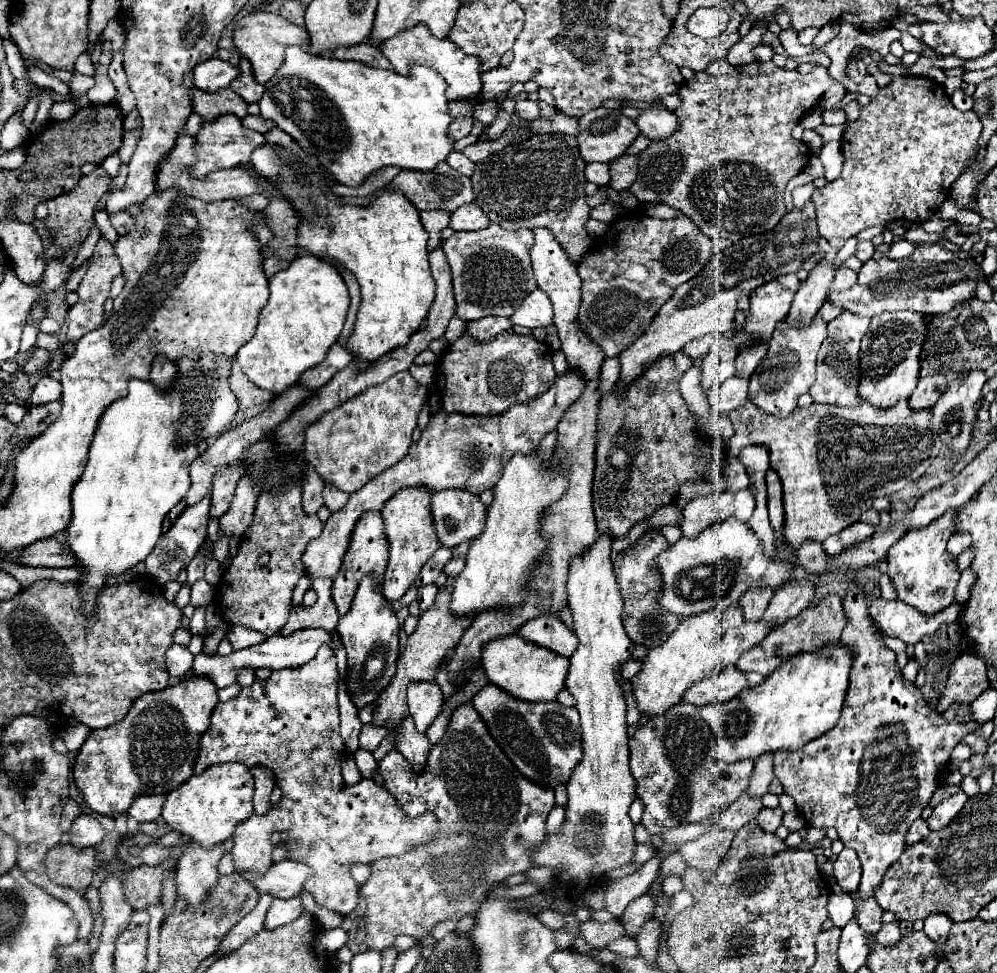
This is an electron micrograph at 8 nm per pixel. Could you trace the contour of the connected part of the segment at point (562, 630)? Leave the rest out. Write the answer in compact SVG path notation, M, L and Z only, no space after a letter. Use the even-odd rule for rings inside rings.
M535 617L517 629L517 633L541 647L547 647L563 657L571 657L577 647L577 637L557 617Z

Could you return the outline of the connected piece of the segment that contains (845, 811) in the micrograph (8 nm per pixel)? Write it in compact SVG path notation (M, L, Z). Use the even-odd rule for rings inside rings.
M851 583L847 589L843 609L849 623L841 635L841 645L847 645L855 651L855 661L839 723L797 751L777 751L773 759L775 777L785 787L785 793L795 799L805 821L821 829L833 825L843 845L857 851L863 867L859 893L861 897L873 897L873 889L881 883L889 865L893 865L903 853L909 825L921 817L923 807L927 807L933 791L937 789L937 775L947 769L949 753L969 731L955 719L945 721L941 713L927 707L927 701L913 683L903 681L901 671L895 667L895 653L881 643L881 633L873 627L873 621L867 613L865 595L855 583Z

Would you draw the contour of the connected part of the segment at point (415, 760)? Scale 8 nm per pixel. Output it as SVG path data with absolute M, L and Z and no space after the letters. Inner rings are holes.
M409 715L405 717L405 721L401 721L399 733L401 737L397 737L397 751L415 767L415 771L421 771L427 761L427 753L431 749L429 737L425 733L417 733L413 717Z

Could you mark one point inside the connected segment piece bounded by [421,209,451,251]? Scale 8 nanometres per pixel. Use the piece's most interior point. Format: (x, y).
(433, 221)

